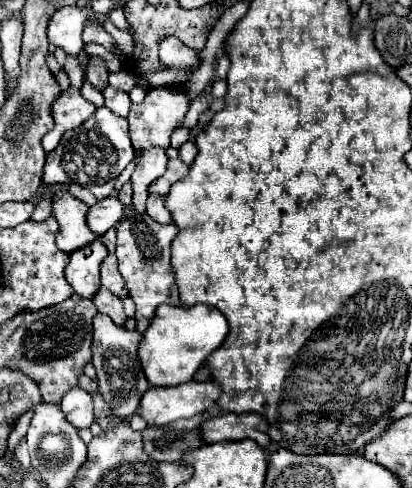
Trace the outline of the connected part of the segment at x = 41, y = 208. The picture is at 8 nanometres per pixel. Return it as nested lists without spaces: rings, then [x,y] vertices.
[[[41,201],[37,203],[33,215],[31,215],[31,221],[45,221],[47,217],[51,217],[51,201]]]

